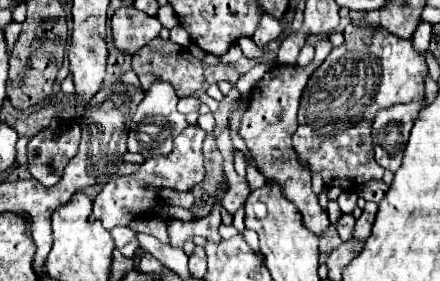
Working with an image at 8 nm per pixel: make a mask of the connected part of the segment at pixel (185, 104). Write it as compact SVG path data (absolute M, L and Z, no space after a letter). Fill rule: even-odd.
M186 97L186 99L180 99L180 103L178 103L178 111L184 113L184 115L188 115L192 111L198 111L198 107L200 107L198 97Z

